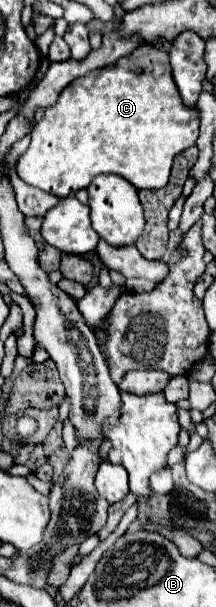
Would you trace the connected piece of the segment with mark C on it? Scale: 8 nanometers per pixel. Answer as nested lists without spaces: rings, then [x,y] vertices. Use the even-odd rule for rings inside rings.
[[[139,45],[135,53],[121,57],[115,65],[87,73],[75,79],[57,103],[45,109],[41,121],[33,125],[31,143],[17,161],[17,175],[47,193],[69,197],[85,189],[95,175],[115,173],[127,179],[137,189],[161,189],[169,181],[169,171],[175,155],[193,147],[199,135],[199,109],[187,109],[179,97],[177,85],[171,77],[169,53],[153,45]]]

